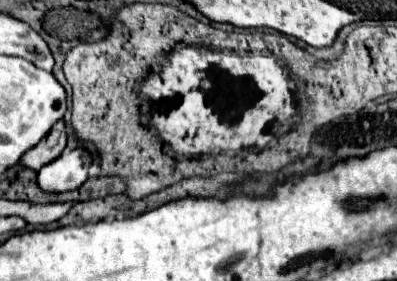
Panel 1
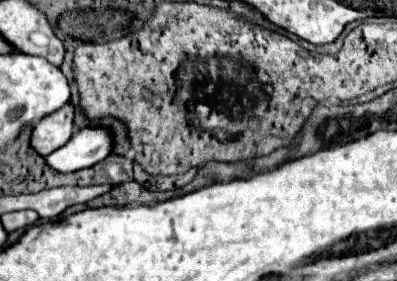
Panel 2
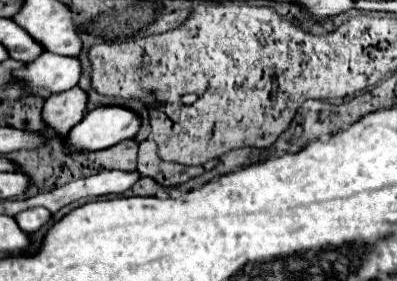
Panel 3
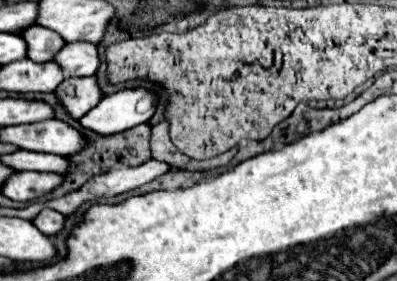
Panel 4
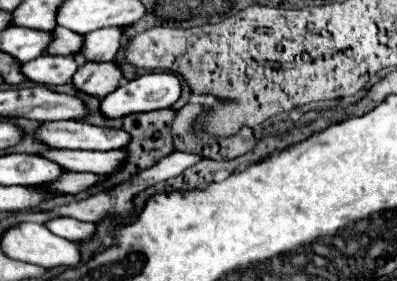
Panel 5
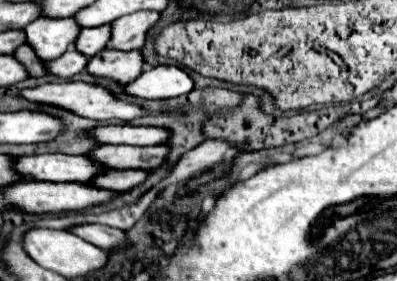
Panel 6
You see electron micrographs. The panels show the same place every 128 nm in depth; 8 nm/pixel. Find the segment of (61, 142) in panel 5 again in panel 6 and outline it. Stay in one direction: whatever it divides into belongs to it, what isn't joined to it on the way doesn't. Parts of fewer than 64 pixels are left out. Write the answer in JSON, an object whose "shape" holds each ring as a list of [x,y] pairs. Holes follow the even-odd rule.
{"shape":[[[104,126],[92,130],[92,136],[100,144],[132,144],[132,146],[154,146],[168,144],[172,130],[156,126]]]}

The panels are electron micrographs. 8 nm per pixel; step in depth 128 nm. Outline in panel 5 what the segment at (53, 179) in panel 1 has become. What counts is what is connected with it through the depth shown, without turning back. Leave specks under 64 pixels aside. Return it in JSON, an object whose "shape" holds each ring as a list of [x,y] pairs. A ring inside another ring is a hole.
{"shape":[[[150,72],[138,76],[102,100],[102,114],[108,118],[126,116],[132,112],[150,112],[172,106],[180,98],[182,84],[172,72]]]}

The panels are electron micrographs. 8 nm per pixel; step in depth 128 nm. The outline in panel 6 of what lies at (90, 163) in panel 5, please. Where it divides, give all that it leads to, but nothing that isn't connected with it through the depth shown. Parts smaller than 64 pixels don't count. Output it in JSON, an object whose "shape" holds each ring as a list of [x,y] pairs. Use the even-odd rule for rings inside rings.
{"shape":[[[98,146],[90,154],[100,162],[106,162],[106,168],[128,170],[128,168],[142,168],[154,170],[160,168],[166,156],[170,154],[170,146]]]}

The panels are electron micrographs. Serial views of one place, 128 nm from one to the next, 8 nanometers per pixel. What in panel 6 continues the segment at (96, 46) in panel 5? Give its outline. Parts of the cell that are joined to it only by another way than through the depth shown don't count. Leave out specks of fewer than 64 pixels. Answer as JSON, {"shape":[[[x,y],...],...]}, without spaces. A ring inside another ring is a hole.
{"shape":[[[138,10],[134,14],[122,16],[120,20],[112,22],[112,40],[110,48],[116,50],[132,50],[142,48],[146,44],[146,34],[154,28],[162,18],[158,10]]]}

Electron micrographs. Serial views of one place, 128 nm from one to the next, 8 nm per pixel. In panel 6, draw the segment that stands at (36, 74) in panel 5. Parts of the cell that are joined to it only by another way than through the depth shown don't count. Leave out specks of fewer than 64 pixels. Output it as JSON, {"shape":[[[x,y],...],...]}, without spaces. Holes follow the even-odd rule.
{"shape":[[[72,50],[72,52],[64,52],[64,56],[60,56],[60,60],[50,60],[46,62],[46,68],[50,74],[54,76],[60,76],[60,78],[72,78],[76,76],[78,72],[82,72],[88,64],[88,56],[84,56],[82,52],[78,50]]]}

